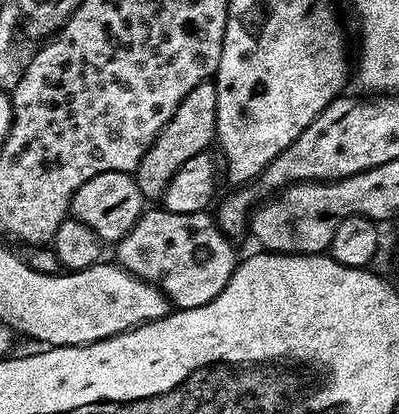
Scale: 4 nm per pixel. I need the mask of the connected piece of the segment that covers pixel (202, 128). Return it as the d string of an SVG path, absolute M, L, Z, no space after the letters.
M204 80L183 102L179 102L179 110L163 126L163 130L151 142L151 146L143 154L135 173L135 179L141 195L146 201L160 201L165 192L167 182L177 176L177 172L187 162L187 158L195 158L195 154L206 151L214 143L217 135L217 85L213 80Z

